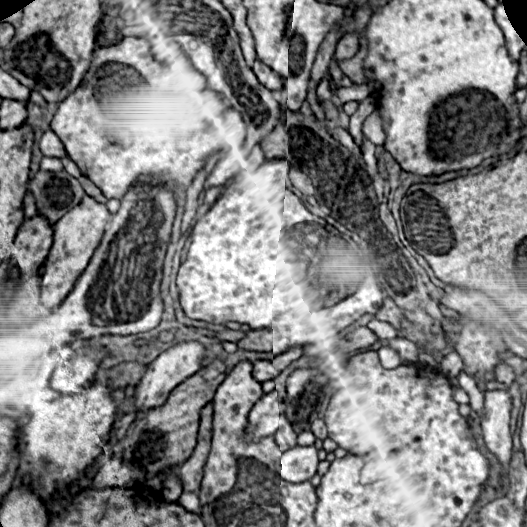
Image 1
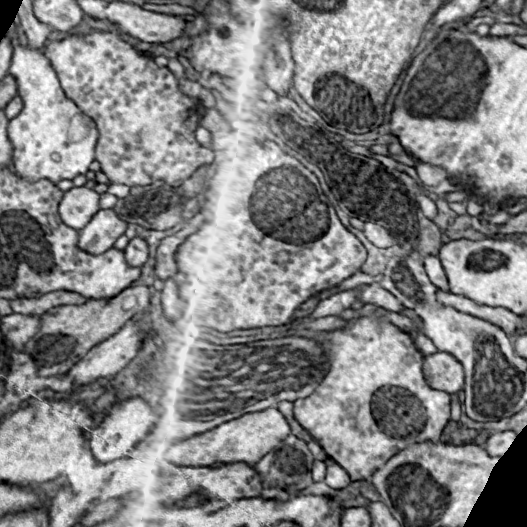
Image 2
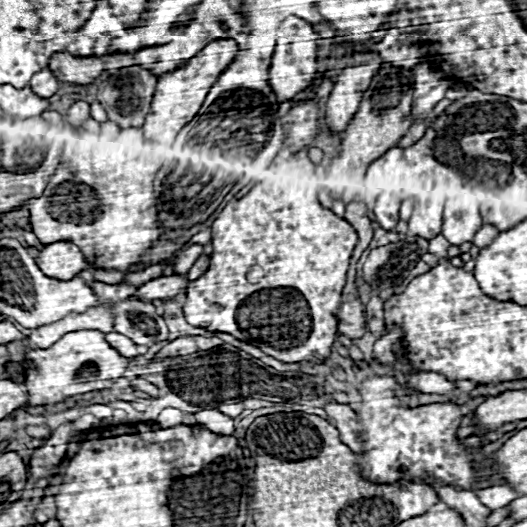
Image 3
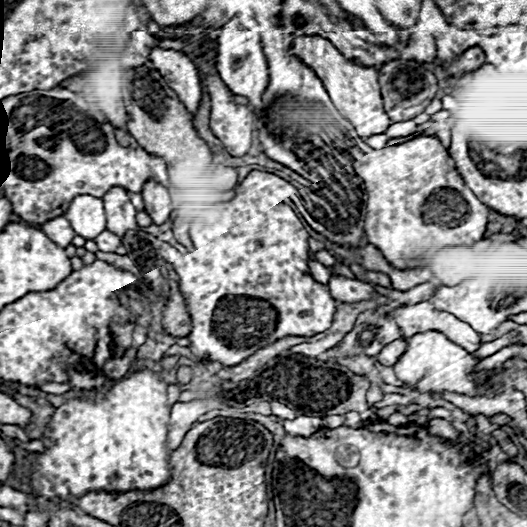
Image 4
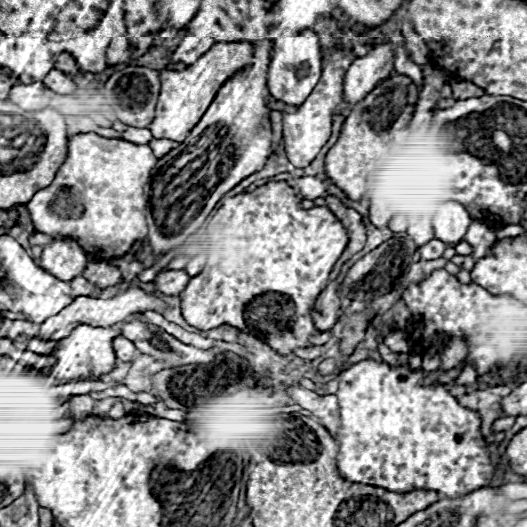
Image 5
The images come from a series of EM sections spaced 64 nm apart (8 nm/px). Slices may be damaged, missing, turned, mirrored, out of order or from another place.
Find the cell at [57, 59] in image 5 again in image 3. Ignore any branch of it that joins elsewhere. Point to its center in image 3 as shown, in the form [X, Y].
[69, 68]

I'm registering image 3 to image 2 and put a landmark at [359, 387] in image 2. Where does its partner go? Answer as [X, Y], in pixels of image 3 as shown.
[120, 204]

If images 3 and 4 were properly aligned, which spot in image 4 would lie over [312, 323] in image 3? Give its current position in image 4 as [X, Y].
[207, 328]

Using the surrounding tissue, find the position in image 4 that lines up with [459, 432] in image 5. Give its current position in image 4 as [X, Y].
[54, 438]

